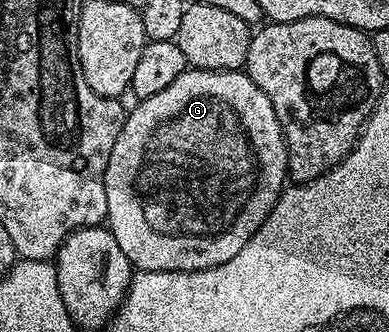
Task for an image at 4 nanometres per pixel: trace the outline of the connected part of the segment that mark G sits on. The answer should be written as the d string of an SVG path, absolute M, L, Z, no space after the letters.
M185 69L170 87L158 91L158 95L150 95L139 102L136 110L129 112L124 119L124 126L114 143L114 151L110 151L110 163L104 176L106 191L106 207L108 220L106 228L118 239L118 247L122 247L122 255L131 263L136 271L202 271L210 267L218 267L226 263L226 259L234 259L246 243L250 243L250 235L262 227L266 215L274 207L274 203L286 188L288 177L288 144L284 141L284 132L278 123L278 115L266 99L266 91L258 87L248 78L248 74L239 69Z

